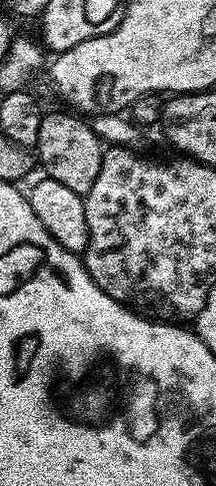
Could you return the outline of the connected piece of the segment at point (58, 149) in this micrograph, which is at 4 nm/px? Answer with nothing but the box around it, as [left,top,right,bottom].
[35,111,103,197]

